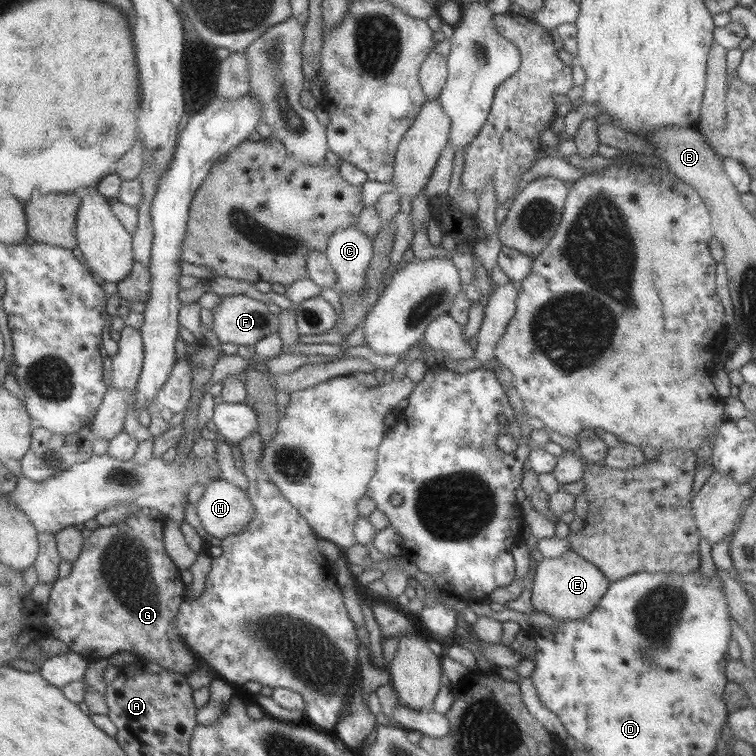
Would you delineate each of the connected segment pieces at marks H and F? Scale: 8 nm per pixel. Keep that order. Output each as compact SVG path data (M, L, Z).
M223 479L209 481L195 507L208 537L220 540L241 532L253 517L246 490Z
M243 294L222 296L213 313L212 331L219 343L231 342L241 346L254 345L267 334L278 333L279 322L266 303Z

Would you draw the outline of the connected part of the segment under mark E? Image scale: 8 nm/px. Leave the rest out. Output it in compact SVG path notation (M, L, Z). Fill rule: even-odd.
M572 551L558 558L545 558L537 564L532 580L531 605L535 612L544 612L555 621L579 619L597 605L605 595L610 582L597 566L592 566Z

